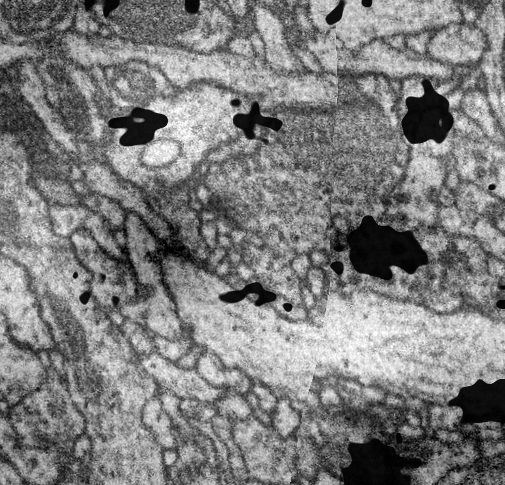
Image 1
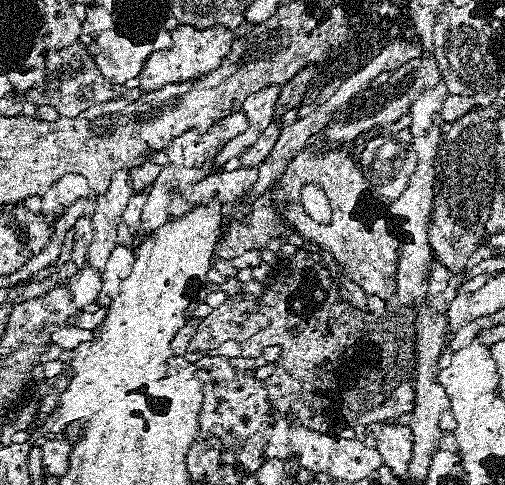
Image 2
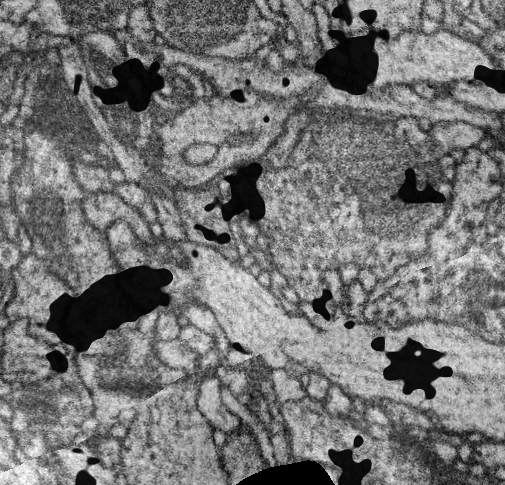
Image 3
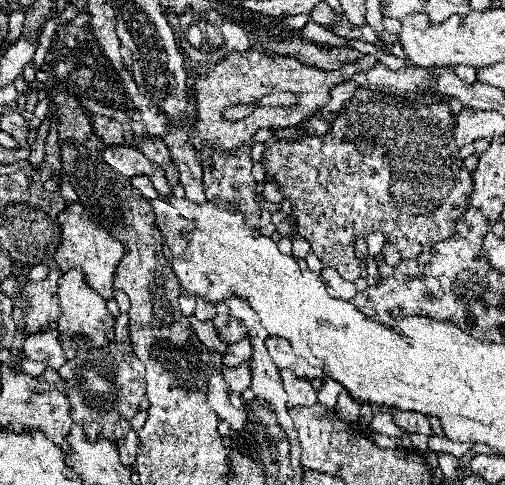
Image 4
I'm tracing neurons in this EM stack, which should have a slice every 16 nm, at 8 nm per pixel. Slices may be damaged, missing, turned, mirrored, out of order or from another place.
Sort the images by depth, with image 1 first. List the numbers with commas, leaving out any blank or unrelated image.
1, 2, 3, 4

